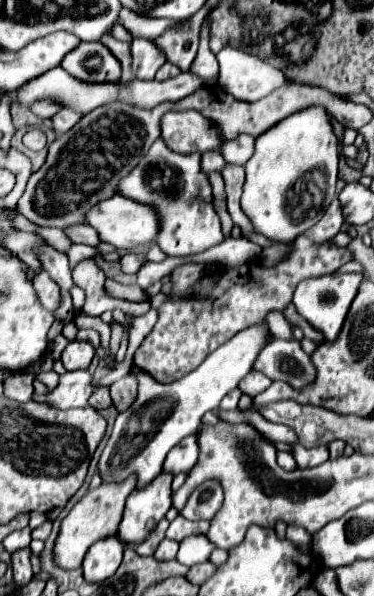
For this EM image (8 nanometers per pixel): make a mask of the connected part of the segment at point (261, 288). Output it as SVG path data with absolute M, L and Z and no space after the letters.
M338 199L332 201L324 217L308 231L304 231L300 237L296 237L296 251L276 267L262 267L256 261L246 263L242 267L226 267L220 269L220 283L218 287L204 299L180 299L182 293L186 293L198 279L204 275L210 275L216 271L210 263L186 263L172 271L172 299L164 303L158 313L158 323L154 325L152 333L142 341L134 355L134 363L150 373L160 383L178 381L180 377L188 375L192 369L200 365L216 349L216 345L222 345L232 337L232 333L238 333L240 329L246 329L248 325L256 325L256 321L264 321L268 311L282 311L286 303L290 303L292 293L296 285L304 279L320 277L326 273L334 273L340 265L348 263L352 259L350 251L346 247L334 247L328 243L340 227L342 227L342 213Z

